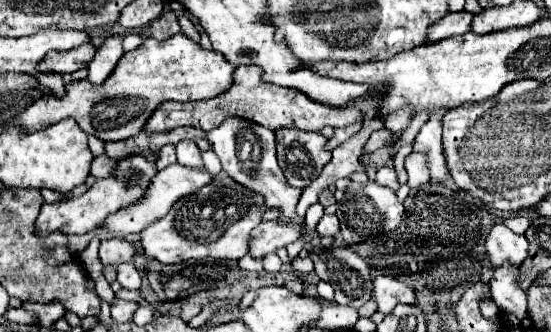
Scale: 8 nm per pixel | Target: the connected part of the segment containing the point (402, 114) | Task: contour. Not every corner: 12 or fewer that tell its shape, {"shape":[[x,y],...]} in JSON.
{"shape":[[409,109],[389,115],[385,127],[399,137],[409,121]]}

